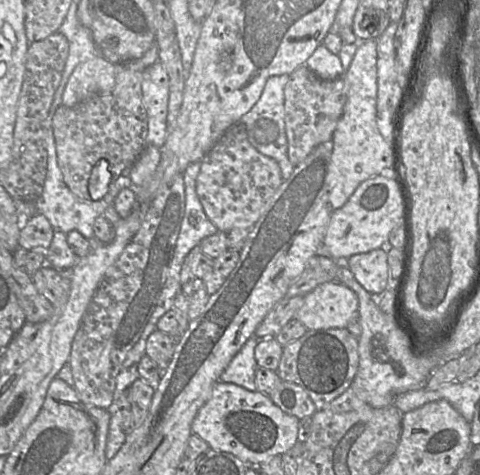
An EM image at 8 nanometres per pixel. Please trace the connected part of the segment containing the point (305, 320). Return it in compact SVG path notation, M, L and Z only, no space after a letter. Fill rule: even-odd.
M331 281L317 286L304 297L295 318L307 330L346 328L354 314L358 314L358 308L356 293Z

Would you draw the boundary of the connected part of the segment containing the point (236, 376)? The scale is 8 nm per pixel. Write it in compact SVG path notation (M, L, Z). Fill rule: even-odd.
M255 336L245 342L221 374L220 382L236 384L249 391L257 391L255 373L258 364L254 354L257 342Z

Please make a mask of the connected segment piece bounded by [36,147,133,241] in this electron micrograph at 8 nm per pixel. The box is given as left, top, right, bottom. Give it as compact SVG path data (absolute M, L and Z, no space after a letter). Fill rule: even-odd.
M46 148L48 156L48 171L41 197L36 201L36 209L44 215L55 231L65 234L76 230L85 238L96 241L94 237L93 225L95 220L103 216L105 210L113 204L117 194L124 188L131 188L132 183L128 174L121 175L116 181L111 182L107 193L98 200L82 200L75 196L66 186L58 162L54 162L54 157L50 157L49 149Z

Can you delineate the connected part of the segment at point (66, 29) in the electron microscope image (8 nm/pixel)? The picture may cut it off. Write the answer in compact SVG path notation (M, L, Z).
M73 4L59 29L69 43L69 54L62 73L60 84L67 84L73 70L81 63L101 56L88 28L83 26L77 17L77 4Z

